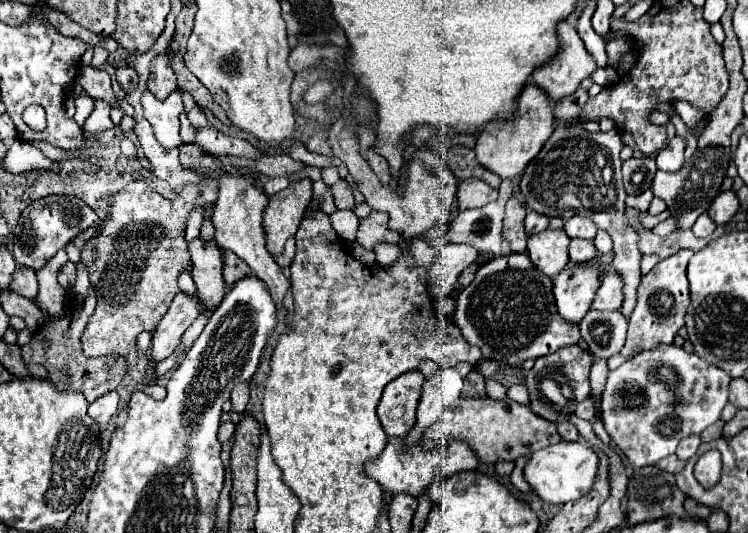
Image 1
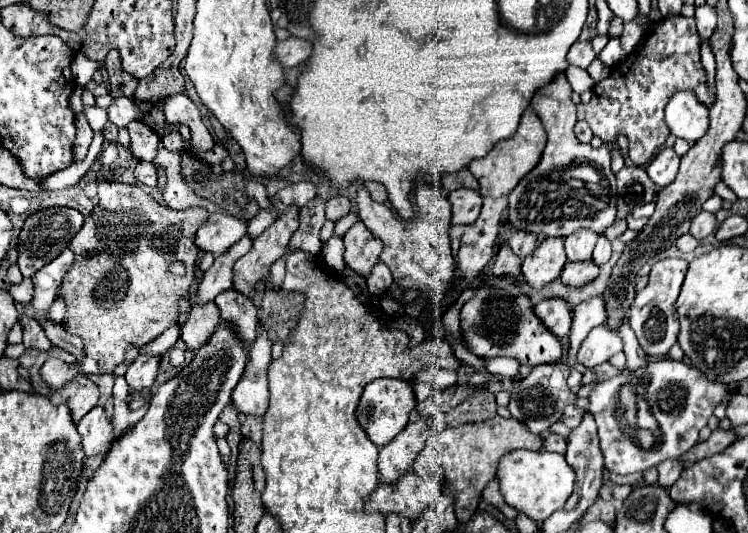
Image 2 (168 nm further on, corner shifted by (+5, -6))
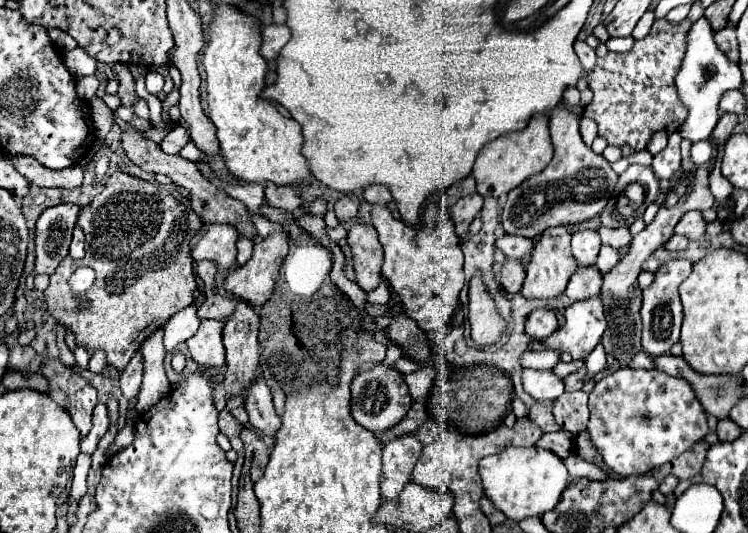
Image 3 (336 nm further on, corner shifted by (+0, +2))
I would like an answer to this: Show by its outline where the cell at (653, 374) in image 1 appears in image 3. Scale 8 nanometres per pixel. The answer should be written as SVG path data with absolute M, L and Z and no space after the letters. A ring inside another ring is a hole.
M619 369L597 381L595 389L589 393L589 423L587 433L597 453L603 457L605 465L623 477L643 475L671 459L679 457L687 449L691 449L697 441L703 441L707 435L707 415L703 407L697 403L691 385L683 379L675 379L663 375L663 371L653 369Z

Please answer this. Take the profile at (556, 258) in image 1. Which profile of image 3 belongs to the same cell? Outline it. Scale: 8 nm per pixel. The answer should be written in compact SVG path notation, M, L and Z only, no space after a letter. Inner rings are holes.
M553 227L551 231L545 231L543 237L537 241L533 249L533 261L527 267L527 277L521 289L521 295L527 299L555 299L565 293L565 287L571 279L571 275L577 271L575 257L571 253L571 229L567 227Z

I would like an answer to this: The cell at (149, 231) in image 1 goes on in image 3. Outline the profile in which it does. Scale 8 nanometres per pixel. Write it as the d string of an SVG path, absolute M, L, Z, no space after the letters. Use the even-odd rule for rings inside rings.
M113 171L105 183L105 189L81 209L81 229L85 233L85 257L75 261L67 257L51 275L51 283L45 289L47 311L61 321L73 335L75 343L85 347L89 355L97 349L105 351L107 365L125 369L143 341L161 329L177 311L193 303L193 289L197 279L193 275L193 263L187 259L189 239L199 231L201 219L187 207L171 207L171 193L161 185L153 185L123 171ZM77 267L91 267L95 271L95 283L87 293L73 293L69 289L69 275Z

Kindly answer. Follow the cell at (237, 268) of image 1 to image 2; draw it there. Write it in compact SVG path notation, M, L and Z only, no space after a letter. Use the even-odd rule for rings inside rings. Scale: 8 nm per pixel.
M232 287L222 291L214 303L218 305L222 319L234 319L234 323L238 323L238 331L242 331L242 339L252 345L258 329L258 309L254 307L252 299Z

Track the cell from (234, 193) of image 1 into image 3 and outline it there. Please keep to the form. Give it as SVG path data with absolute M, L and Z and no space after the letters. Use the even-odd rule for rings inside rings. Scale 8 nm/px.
M203 225L197 235L193 237L191 245L191 259L197 261L215 261L219 271L227 271L235 265L237 249L235 241L239 235L231 231L227 225Z

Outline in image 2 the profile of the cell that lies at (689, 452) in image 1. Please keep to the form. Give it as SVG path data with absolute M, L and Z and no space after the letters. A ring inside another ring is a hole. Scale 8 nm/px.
M666 459L664 463L658 465L658 483L662 483L664 487L670 487L682 473L682 463L680 459Z

